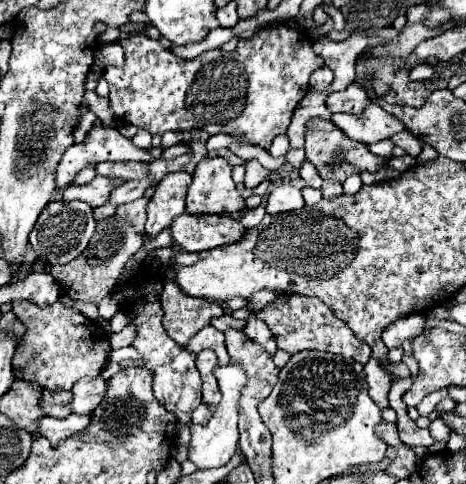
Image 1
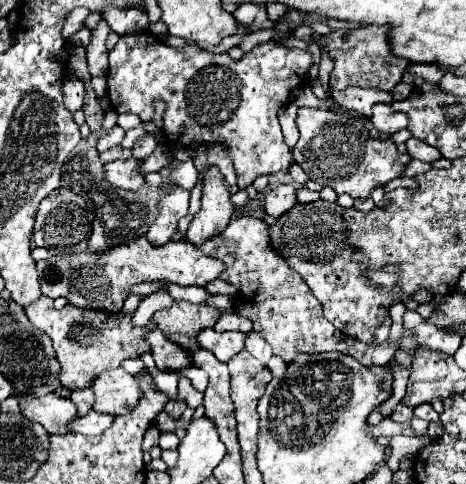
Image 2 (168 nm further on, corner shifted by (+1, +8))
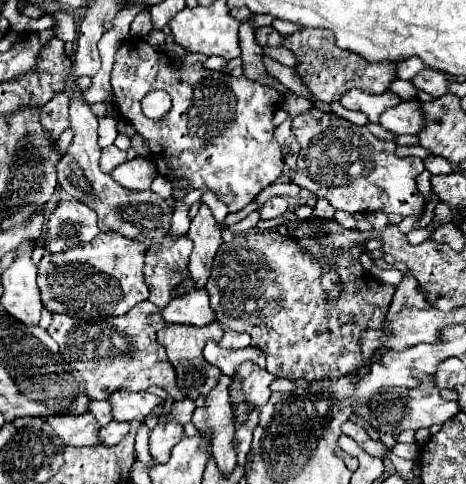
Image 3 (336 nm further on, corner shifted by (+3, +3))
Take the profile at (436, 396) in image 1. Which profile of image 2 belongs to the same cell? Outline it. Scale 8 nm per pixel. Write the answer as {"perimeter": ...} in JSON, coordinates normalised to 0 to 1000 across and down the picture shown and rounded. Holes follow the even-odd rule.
{"perimeter":[[[899,835],[899,839],[886,843],[886,851],[891,851],[891,860],[899,860],[899,864],[908,864],[916,872],[933,872],[942,864],[942,855],[929,847],[925,835]]]}

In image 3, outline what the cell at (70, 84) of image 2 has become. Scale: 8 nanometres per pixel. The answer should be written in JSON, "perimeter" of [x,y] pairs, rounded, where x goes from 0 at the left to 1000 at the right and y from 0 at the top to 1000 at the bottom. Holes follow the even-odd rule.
{"perimeter":[[[122,192],[92,225],[88,225],[92,267],[109,291],[122,291],[127,279],[148,262],[148,200],[139,192]]]}

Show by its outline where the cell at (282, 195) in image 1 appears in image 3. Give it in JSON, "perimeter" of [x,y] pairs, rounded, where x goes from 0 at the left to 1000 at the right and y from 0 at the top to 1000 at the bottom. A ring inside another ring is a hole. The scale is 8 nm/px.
{"perimeter":[[[582,407],[573,419],[560,424],[556,448],[560,448],[560,452],[590,452],[590,448],[612,444],[616,432],[620,432],[616,407]]]}

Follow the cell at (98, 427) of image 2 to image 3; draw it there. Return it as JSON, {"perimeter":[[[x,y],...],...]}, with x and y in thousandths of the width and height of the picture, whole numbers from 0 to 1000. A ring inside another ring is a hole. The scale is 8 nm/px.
{"perimeter":[[[238,870],[230,882],[217,882],[212,890],[212,903],[221,911],[221,919],[247,919],[255,915],[273,895],[277,895],[277,874],[251,874],[251,870]]]}

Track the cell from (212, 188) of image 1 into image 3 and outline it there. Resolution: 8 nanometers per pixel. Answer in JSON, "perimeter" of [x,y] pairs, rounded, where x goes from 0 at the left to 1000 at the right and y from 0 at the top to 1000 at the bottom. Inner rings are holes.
{"perimeter":[[[431,424],[427,440],[410,448],[410,469],[401,477],[401,490],[414,498],[414,523],[406,539],[410,576],[423,597],[431,597],[453,564],[453,548],[461,535],[466,514],[474,510],[474,465],[457,452],[444,424]]]}

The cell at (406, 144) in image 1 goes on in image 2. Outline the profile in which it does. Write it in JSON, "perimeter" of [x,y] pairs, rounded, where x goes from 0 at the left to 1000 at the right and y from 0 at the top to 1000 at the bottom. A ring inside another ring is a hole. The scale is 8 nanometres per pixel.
{"perimeter":[[[886,281],[869,293],[869,302],[873,302],[873,314],[878,314],[882,326],[908,331],[908,335],[929,335],[929,331],[946,326],[946,318],[938,314],[938,306],[921,302],[921,298],[912,298],[908,289],[895,289],[895,285],[886,285]]]}

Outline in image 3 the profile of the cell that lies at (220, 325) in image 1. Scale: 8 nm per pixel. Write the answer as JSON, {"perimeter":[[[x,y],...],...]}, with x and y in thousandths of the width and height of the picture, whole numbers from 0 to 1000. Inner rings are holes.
{"perimeter":[[[483,684],[479,700],[470,705],[470,717],[479,721],[521,721],[534,717],[534,692],[526,688],[509,688],[509,684]]]}

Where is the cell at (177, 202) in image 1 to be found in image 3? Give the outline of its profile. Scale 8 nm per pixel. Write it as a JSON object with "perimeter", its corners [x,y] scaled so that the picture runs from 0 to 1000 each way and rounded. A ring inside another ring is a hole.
{"perimeter":[[[401,486],[371,494],[354,490],[345,506],[333,506],[311,529],[311,576],[320,589],[320,622],[350,638],[376,614],[388,614],[376,597],[384,585],[406,576],[401,531],[410,527],[414,502]]]}

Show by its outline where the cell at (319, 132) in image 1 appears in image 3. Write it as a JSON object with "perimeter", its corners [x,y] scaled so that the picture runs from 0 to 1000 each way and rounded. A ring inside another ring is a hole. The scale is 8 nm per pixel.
{"perimeter":[[[663,225],[629,246],[624,271],[633,275],[646,312],[637,329],[637,345],[620,353],[624,378],[642,382],[646,390],[672,395],[685,411],[702,411],[715,432],[745,436],[745,440],[856,440],[861,448],[903,448],[912,440],[916,415],[899,403],[891,382],[891,366],[912,349],[899,324],[852,324],[848,320],[848,291],[818,291],[796,279],[788,262],[758,258],[745,246],[723,242],[719,233],[697,233],[685,225]]]}

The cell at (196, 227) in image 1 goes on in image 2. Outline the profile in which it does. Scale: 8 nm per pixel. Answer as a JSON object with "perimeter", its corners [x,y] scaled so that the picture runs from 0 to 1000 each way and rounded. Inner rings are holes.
{"perimeter":[[[500,446],[470,488],[431,504],[444,529],[461,529],[491,550],[496,562],[479,562],[479,579],[509,591],[521,612],[547,612],[543,628],[509,628],[504,645],[534,657],[543,678],[582,711],[586,731],[603,736],[612,748],[624,748],[637,731],[685,731],[749,715],[749,694],[740,698],[740,690],[693,653],[689,624],[672,612],[655,579],[577,512],[573,471],[577,467],[560,450]]]}

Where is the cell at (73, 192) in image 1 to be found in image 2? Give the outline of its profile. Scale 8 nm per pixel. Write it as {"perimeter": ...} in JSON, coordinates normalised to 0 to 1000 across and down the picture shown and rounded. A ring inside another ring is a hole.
{"perimeter":[[[277,326],[277,331],[251,331],[234,335],[221,343],[225,376],[234,376],[247,388],[260,393],[298,393],[307,384],[307,360],[298,355],[298,331]]]}

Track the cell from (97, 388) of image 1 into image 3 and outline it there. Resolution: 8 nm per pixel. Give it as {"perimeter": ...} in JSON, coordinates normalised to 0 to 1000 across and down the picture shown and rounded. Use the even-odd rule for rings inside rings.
{"perimeter":[[[251,808],[234,820],[234,833],[242,841],[247,870],[285,870],[290,862],[311,862],[333,841],[354,837],[345,820],[324,816],[315,808]]]}

